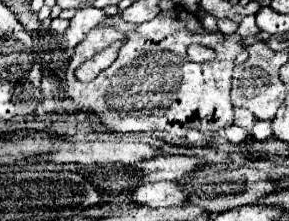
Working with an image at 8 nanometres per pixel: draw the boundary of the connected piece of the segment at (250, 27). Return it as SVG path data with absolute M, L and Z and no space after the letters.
M246 16L240 24L238 24L238 30L236 30L242 38L246 38L246 36L256 36L258 32L260 32L260 28L256 26L256 20L254 20L254 16Z

